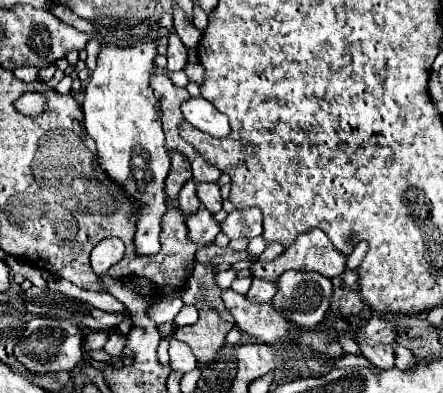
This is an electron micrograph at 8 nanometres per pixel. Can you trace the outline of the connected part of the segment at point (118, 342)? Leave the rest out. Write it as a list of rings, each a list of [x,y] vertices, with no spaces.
[[[109,333],[109,339],[107,339],[107,343],[105,343],[103,349],[109,355],[119,355],[123,351],[123,347],[125,347],[125,337],[117,335],[117,333]]]

